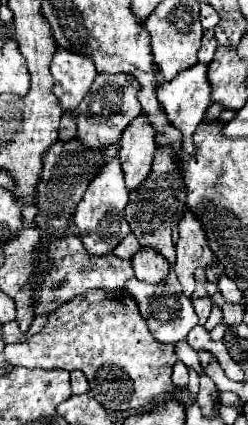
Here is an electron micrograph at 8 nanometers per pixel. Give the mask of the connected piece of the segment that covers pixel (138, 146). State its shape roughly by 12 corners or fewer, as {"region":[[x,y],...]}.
{"region":[[147,119],[123,131],[119,159],[129,191],[151,173],[155,157]]}

